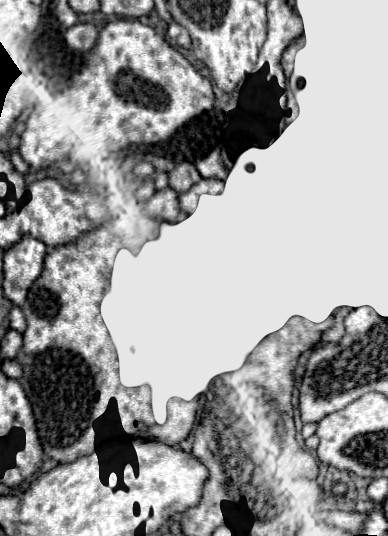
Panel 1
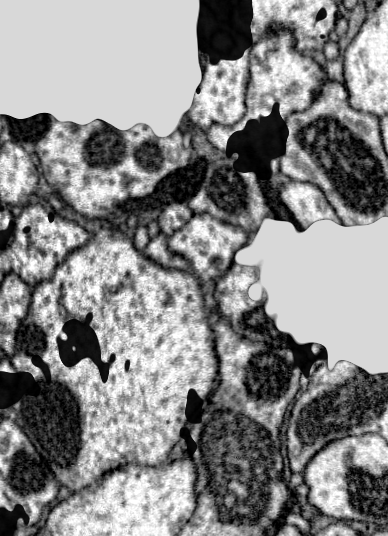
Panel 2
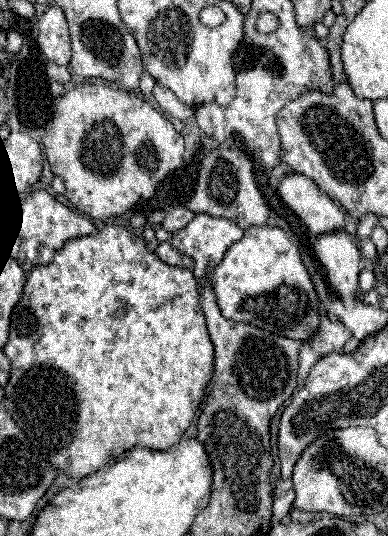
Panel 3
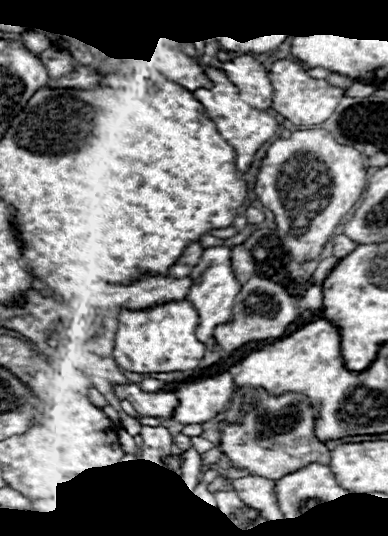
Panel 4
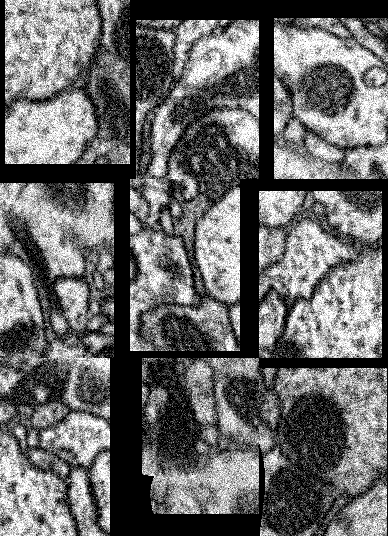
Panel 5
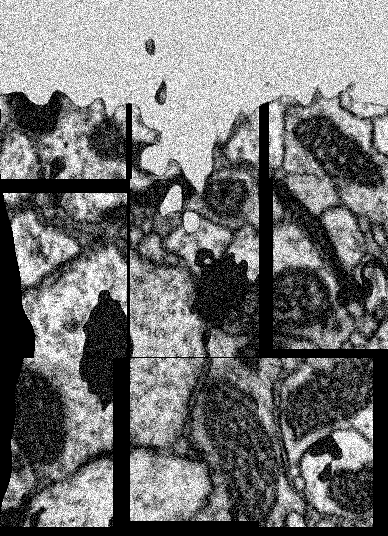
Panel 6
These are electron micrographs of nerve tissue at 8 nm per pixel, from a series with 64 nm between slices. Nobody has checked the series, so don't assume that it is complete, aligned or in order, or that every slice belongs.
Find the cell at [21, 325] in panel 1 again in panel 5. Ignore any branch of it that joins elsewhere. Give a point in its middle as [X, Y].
[269, 405]

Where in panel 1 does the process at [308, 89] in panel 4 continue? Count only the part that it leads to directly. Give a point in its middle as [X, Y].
[44, 143]

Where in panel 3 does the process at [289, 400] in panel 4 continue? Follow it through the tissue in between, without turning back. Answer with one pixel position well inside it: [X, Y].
[333, 137]

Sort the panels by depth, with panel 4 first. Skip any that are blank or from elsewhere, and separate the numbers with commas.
4, 5, 3, 2, 6, 1

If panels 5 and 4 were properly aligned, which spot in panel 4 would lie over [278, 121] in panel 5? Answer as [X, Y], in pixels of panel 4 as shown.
[359, 233]

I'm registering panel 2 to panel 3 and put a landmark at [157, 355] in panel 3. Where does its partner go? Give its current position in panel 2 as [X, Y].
[149, 369]

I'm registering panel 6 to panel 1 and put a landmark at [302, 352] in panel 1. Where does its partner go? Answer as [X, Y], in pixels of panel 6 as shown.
[278, 381]

